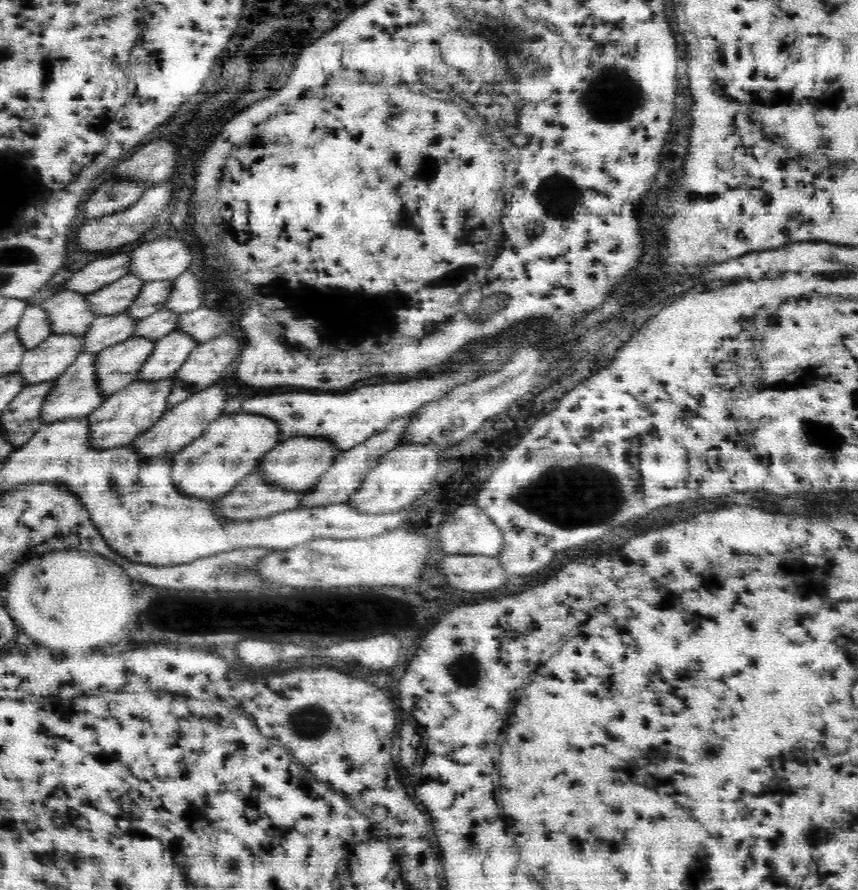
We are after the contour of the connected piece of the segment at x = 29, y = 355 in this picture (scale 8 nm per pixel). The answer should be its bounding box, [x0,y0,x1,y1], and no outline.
[17,333,84,386]

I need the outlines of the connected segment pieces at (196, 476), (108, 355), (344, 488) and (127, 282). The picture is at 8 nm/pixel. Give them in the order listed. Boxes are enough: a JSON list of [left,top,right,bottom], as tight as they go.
[[172,413,280,500],[96,337,155,398],[300,415,410,507],[87,273,144,317]]

